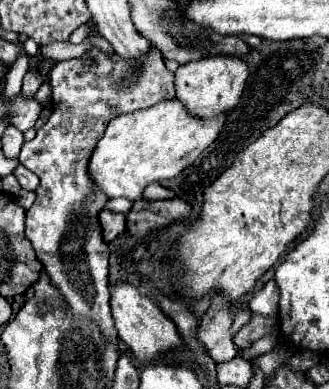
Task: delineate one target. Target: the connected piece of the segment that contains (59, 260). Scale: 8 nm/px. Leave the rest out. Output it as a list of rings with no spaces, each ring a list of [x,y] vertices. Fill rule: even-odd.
[[[90,48],[84,52],[82,58],[58,62],[50,70],[50,84],[52,84],[52,104],[54,112],[48,122],[38,130],[32,142],[26,142],[20,152],[20,164],[38,174],[40,186],[36,190],[36,202],[26,212],[26,238],[32,242],[38,260],[44,264],[44,270],[58,286],[60,294],[64,296],[68,310],[72,316],[86,316],[98,322],[100,330],[108,334],[108,340],[116,340],[116,328],[110,314],[110,292],[108,292],[108,244],[102,240],[102,226],[98,214],[102,212],[104,204],[110,200],[90,178],[88,160],[96,142],[102,138],[106,124],[124,114],[134,112],[140,108],[150,108],[160,100],[170,100],[176,96],[174,90],[174,74],[168,72],[164,66],[164,56],[160,50],[150,48],[144,58],[126,60],[118,54],[106,54],[100,48]]]

